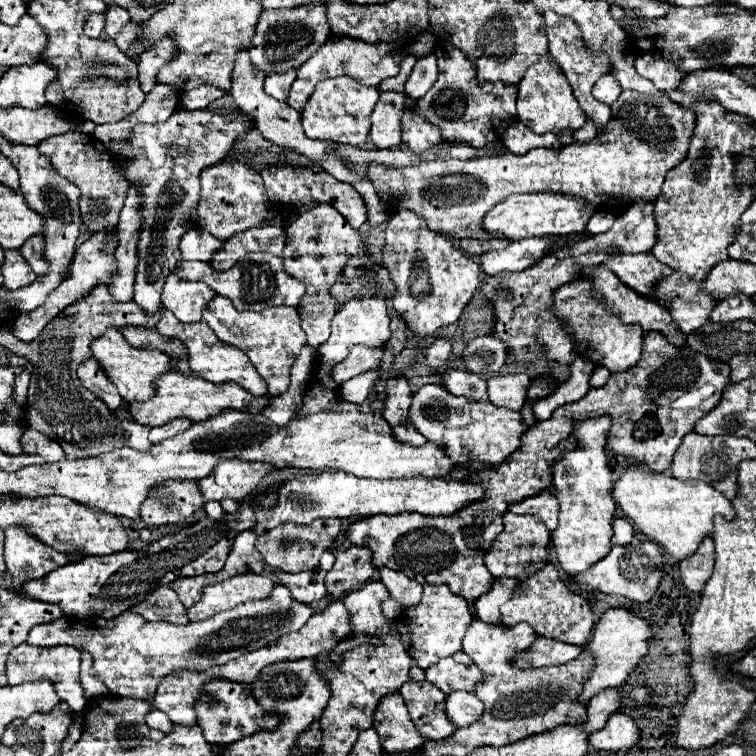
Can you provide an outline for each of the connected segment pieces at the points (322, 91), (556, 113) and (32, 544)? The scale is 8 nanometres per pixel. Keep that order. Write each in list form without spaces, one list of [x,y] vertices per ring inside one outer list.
[[[339,76],[331,80],[321,80],[307,100],[301,114],[303,130],[315,140],[333,140],[337,144],[357,144],[361,146],[371,128],[371,112],[379,100],[379,90],[373,86],[363,86],[349,76]]]
[[[549,56],[549,60],[539,60],[525,72],[521,84],[519,84],[519,96],[517,96],[517,114],[519,120],[529,126],[535,134],[545,132],[561,132],[565,128],[579,130],[585,124],[585,112],[581,110],[577,98],[573,96],[573,90],[569,88],[569,82],[565,80],[565,74],[559,70],[555,60]]]
[[[7,528],[5,532],[5,562],[13,576],[13,588],[21,588],[27,580],[47,576],[59,566],[69,564],[69,558],[35,538],[31,538],[23,528]]]

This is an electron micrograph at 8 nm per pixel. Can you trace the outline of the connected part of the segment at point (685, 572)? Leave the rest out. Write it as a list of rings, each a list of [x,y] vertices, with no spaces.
[[[711,538],[703,540],[703,544],[695,552],[695,556],[681,560],[679,570],[681,570],[681,578],[683,578],[683,584],[687,590],[697,592],[697,594],[703,590],[703,584],[713,574],[713,560],[715,560],[715,548],[713,548]]]

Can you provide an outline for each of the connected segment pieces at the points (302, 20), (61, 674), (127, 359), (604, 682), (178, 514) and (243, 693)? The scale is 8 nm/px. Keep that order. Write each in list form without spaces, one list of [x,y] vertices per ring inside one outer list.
[[[305,4],[293,10],[263,10],[249,46],[251,62],[267,74],[297,70],[313,52],[317,52],[317,48],[325,44],[327,38],[329,22],[325,16],[325,4]]]
[[[21,644],[13,648],[7,660],[7,680],[9,686],[19,686],[23,682],[39,680],[39,678],[49,678],[55,684],[57,694],[75,710],[81,712],[87,704],[83,696],[83,688],[79,684],[79,664],[81,664],[81,652],[73,646],[51,646],[51,648],[41,648],[41,646],[31,646],[31,644]]]
[[[107,328],[105,334],[93,342],[91,348],[93,348],[93,356],[97,356],[101,368],[105,370],[109,380],[119,388],[119,394],[127,404],[149,400],[155,394],[153,382],[157,380],[157,376],[165,374],[173,364],[173,358],[169,358],[161,350],[129,346],[117,328]]]
[[[625,608],[607,610],[595,626],[593,640],[587,644],[587,650],[591,650],[595,654],[597,664],[595,664],[595,670],[591,672],[591,678],[585,682],[579,702],[587,704],[597,692],[601,692],[605,688],[621,686],[627,680],[629,672],[641,662],[641,658],[645,658],[649,654],[651,638],[655,638],[655,634],[651,630],[651,624],[645,618],[635,616],[633,612],[629,612]]]
[[[193,480],[157,484],[157,488],[149,492],[145,506],[141,506],[141,520],[147,526],[183,524],[185,518],[201,510],[203,504],[201,490]]]
[[[211,680],[205,684],[205,692],[197,702],[197,724],[203,728],[203,736],[209,744],[233,744],[245,736],[253,736],[261,730],[275,730],[281,724],[277,712],[267,712],[257,704],[253,688],[249,684],[235,684],[229,680]]]

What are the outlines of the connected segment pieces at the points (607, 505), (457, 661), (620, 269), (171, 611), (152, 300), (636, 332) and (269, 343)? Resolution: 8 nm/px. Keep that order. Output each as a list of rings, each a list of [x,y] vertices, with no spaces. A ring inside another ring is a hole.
[[[599,416],[583,422],[575,422],[573,436],[579,440],[579,448],[565,452],[565,456],[553,466],[553,484],[555,496],[559,500],[559,526],[551,532],[551,540],[555,546],[557,562],[565,576],[573,578],[587,568],[591,568],[597,560],[605,558],[611,552],[613,538],[613,518],[615,518],[615,502],[613,502],[613,478],[607,466],[605,456],[605,440],[607,430],[611,426],[609,416]]]
[[[457,652],[453,656],[439,660],[437,664],[429,666],[425,674],[427,674],[427,680],[433,682],[445,696],[449,696],[449,692],[455,692],[455,690],[475,692],[475,686],[483,680],[481,670],[463,652]]]
[[[651,252],[645,254],[617,254],[611,256],[605,266],[619,276],[619,280],[639,292],[641,296],[655,300],[653,298],[653,284],[661,280],[661,276],[667,276],[673,268],[661,264]]]
[[[161,586],[147,600],[133,606],[133,612],[141,614],[145,620],[163,620],[171,624],[187,624],[187,608],[181,604],[177,592],[171,586]]]
[[[177,110],[167,122],[161,124],[139,124],[133,130],[133,136],[127,142],[111,142],[109,152],[113,158],[117,158],[119,166],[125,172],[125,178],[131,184],[137,184],[143,198],[143,230],[139,238],[139,266],[137,266],[137,280],[135,280],[135,302],[147,312],[153,314],[161,306],[161,288],[167,280],[167,276],[177,266],[177,260],[181,258],[179,252],[179,240],[181,236],[197,226],[197,204],[199,204],[199,190],[201,190],[201,172],[207,166],[213,166],[233,150],[233,144],[239,142],[251,128],[253,118],[243,116],[243,112],[237,114],[215,114],[211,110]]]
[[[579,280],[567,286],[561,286],[555,292],[555,314],[565,320],[565,328],[577,340],[575,352],[581,358],[591,360],[597,366],[605,366],[611,372],[623,372],[633,368],[641,358],[643,348],[643,330],[639,324],[623,324],[613,312],[609,312],[595,296],[593,296],[593,280]]]
[[[215,296],[209,300],[209,308],[205,308],[205,322],[213,328],[213,332],[227,344],[235,344],[241,348],[249,360],[253,362],[259,376],[267,382],[267,396],[275,398],[281,396],[289,388],[289,372],[295,358],[301,354],[305,340],[305,332],[301,328],[301,318],[297,308],[289,306],[275,306],[265,308],[261,312],[239,312],[227,298]]]

